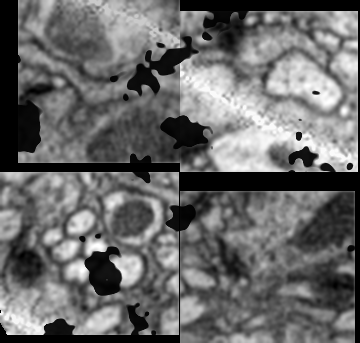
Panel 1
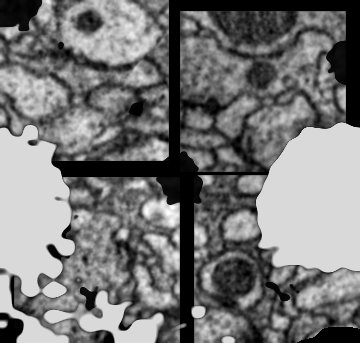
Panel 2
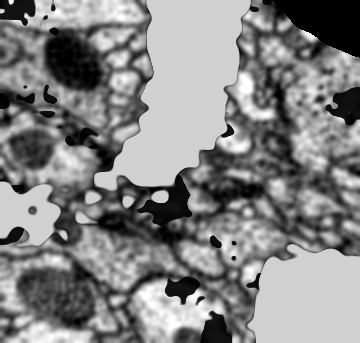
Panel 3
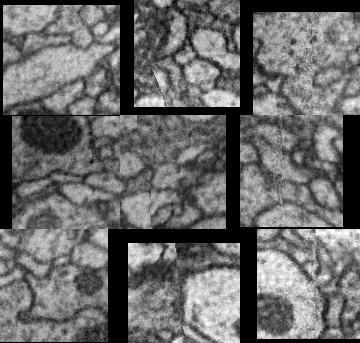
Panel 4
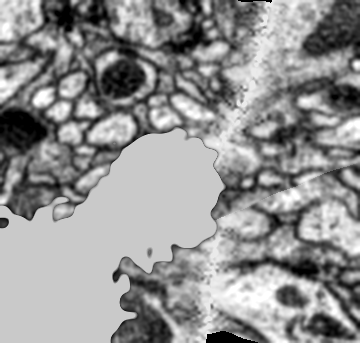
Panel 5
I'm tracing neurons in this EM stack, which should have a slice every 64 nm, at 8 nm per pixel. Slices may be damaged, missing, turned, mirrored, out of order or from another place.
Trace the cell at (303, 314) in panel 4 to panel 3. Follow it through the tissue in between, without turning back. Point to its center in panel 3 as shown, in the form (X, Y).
(190, 333)

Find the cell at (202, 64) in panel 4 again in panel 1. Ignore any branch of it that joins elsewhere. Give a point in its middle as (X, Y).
(171, 259)

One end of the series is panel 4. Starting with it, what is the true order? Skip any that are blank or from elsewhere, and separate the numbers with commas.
4, 3, 2, 5, 1

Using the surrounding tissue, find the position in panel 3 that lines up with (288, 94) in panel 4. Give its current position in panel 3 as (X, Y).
(299, 140)

